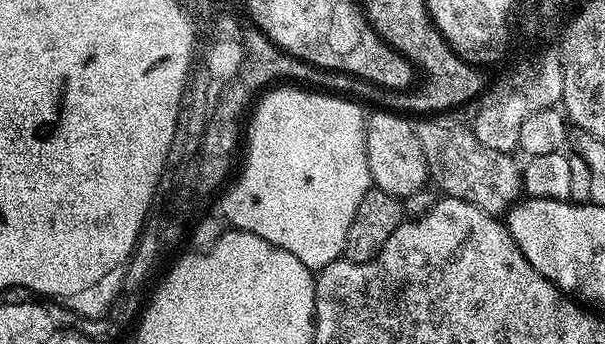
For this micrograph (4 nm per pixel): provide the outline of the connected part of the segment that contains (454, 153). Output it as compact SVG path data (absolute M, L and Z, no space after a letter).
M427 116L415 126L415 135L425 152L427 173L432 183L443 189L444 195L460 198L485 212L502 215L512 204L520 201L523 172L510 153L494 151L479 143L471 128L462 126L455 116Z

